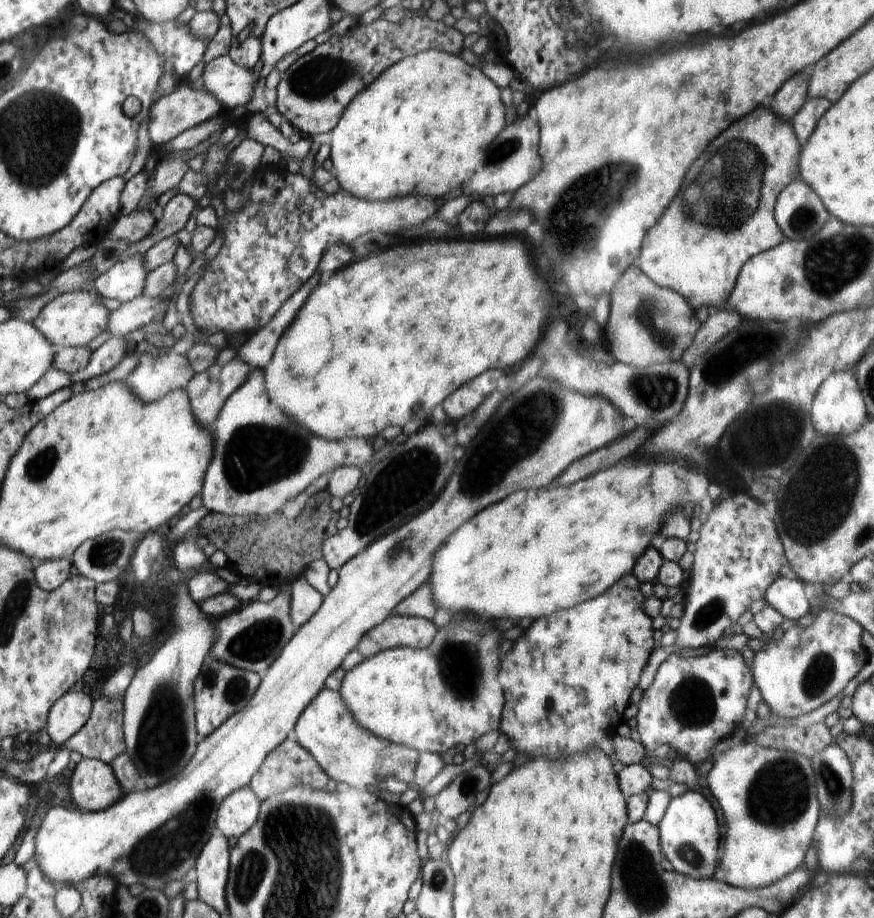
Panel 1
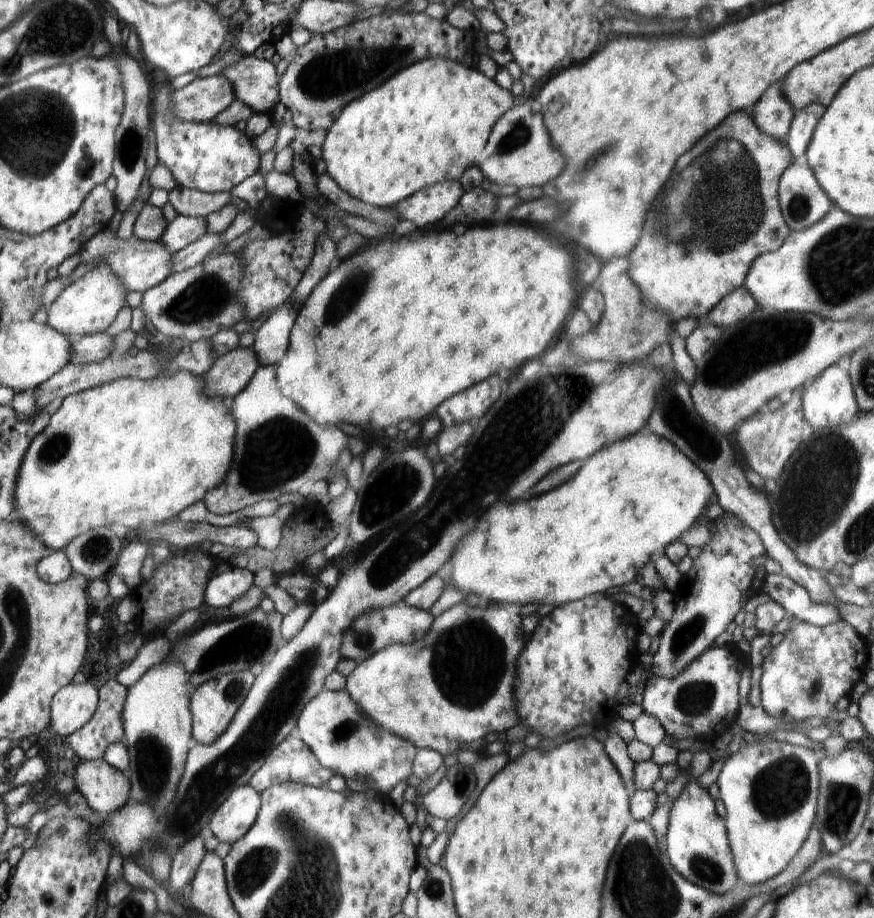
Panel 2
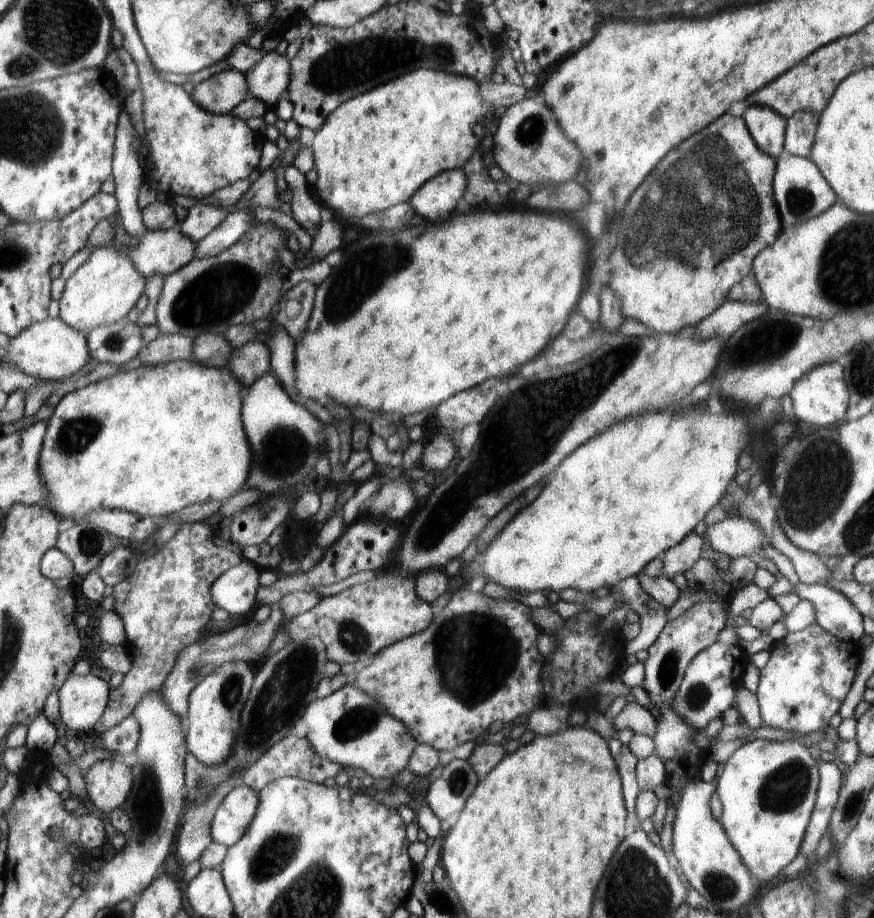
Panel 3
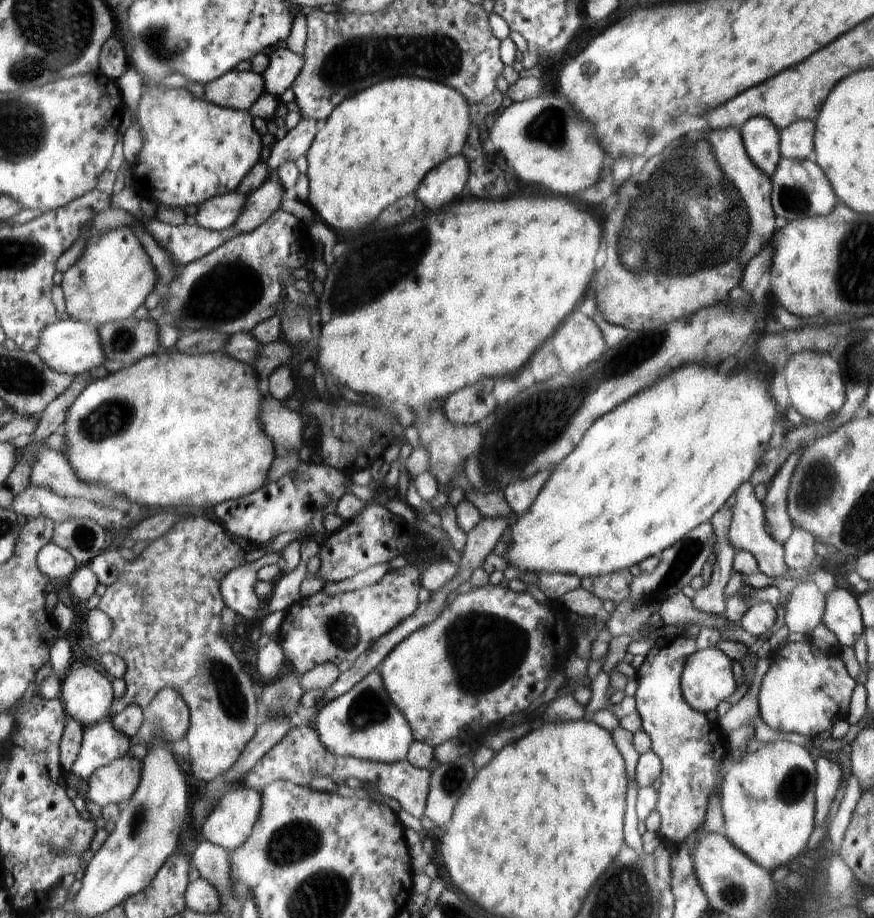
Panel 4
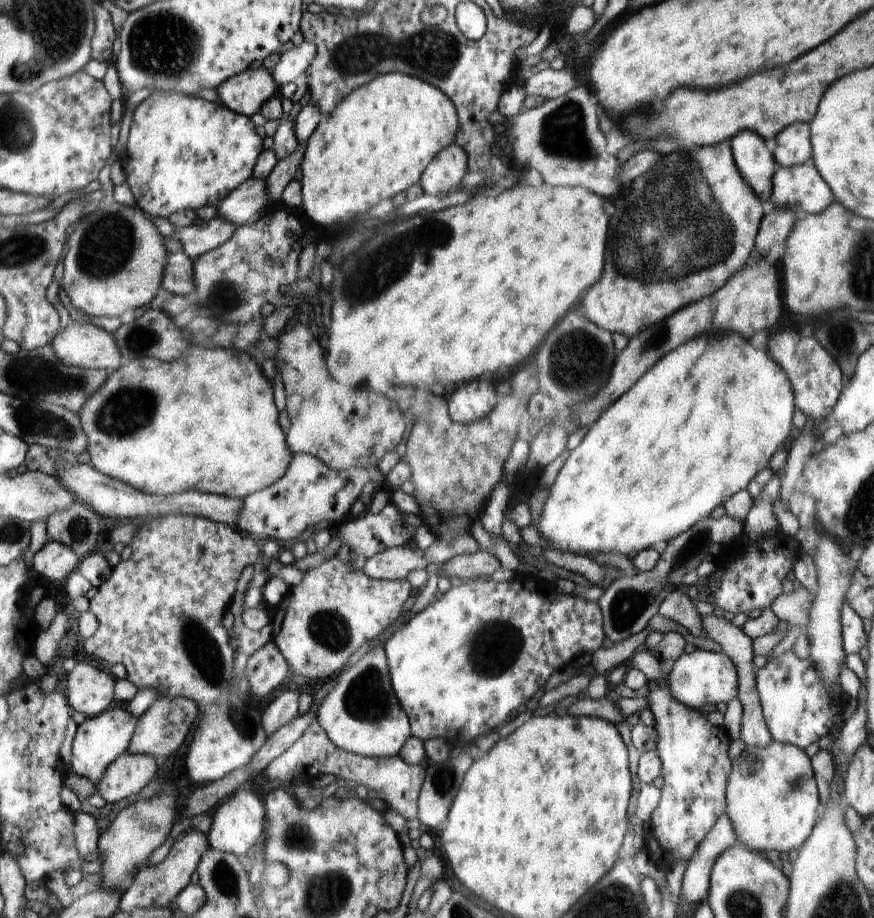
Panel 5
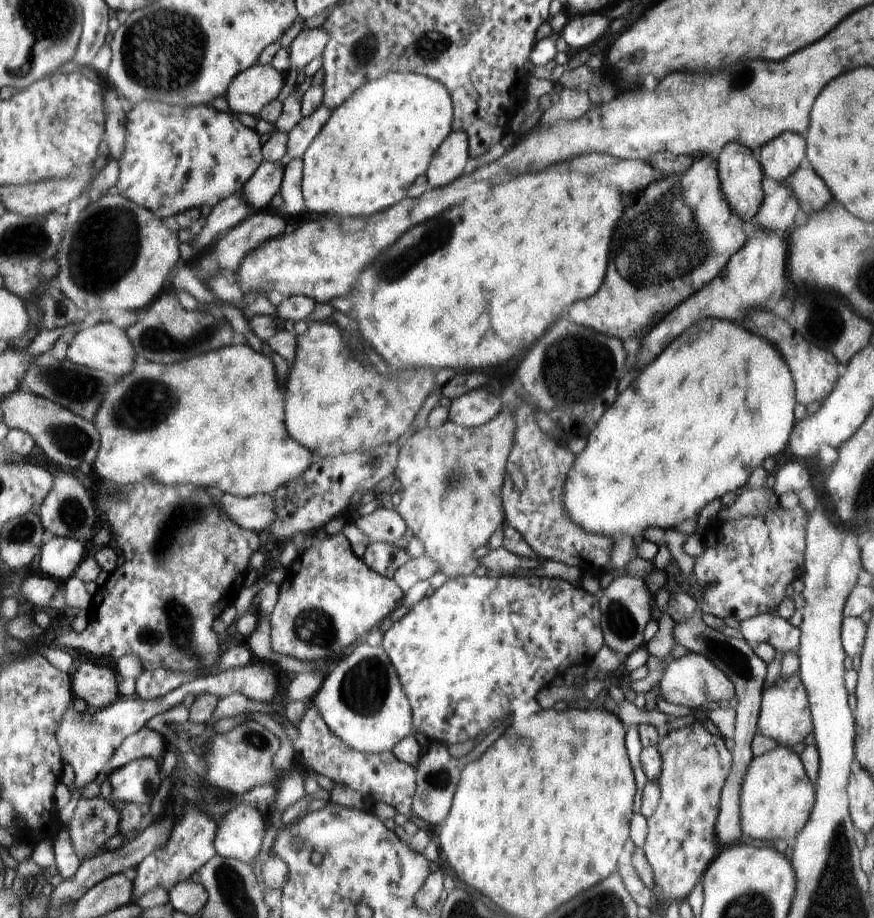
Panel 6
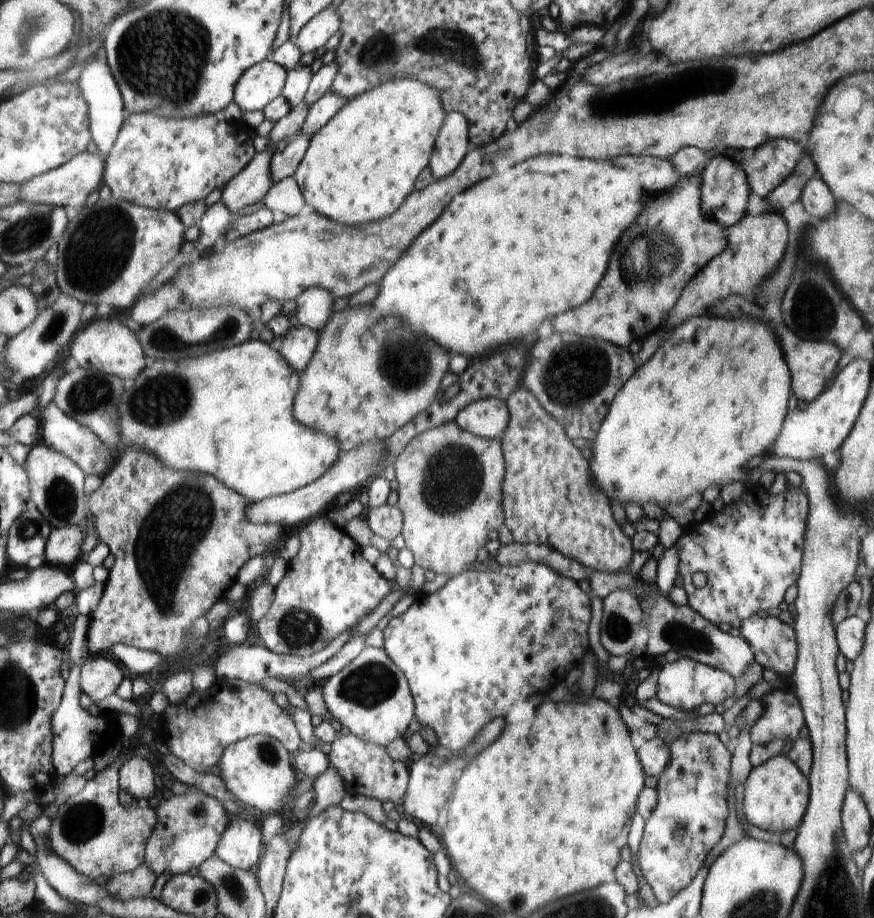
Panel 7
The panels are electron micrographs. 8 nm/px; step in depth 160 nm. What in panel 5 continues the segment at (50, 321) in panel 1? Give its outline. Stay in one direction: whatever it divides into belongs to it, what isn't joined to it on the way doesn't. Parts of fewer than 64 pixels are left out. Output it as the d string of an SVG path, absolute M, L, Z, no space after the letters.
M105 202L85 211L68 238L68 250L64 255L65 268L61 284L72 304L87 316L110 318L122 316L126 310L132 312L150 304L162 284L168 258L160 233L156 230L153 220L146 218L138 206L127 207L119 202Z

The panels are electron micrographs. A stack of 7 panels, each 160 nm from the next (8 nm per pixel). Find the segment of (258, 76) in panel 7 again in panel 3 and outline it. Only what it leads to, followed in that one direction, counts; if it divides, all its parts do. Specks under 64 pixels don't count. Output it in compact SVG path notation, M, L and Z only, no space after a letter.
M229 68L196 84L190 96L207 112L229 114L250 96L250 84L244 73Z

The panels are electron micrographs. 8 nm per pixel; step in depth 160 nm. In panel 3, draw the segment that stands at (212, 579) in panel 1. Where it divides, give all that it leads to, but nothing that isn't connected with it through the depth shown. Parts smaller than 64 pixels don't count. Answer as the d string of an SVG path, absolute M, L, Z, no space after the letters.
M246 559L232 566L215 582L216 590L212 590L212 598L216 598L216 606L229 615L252 615L257 608L256 592L261 587L259 572L260 569Z

